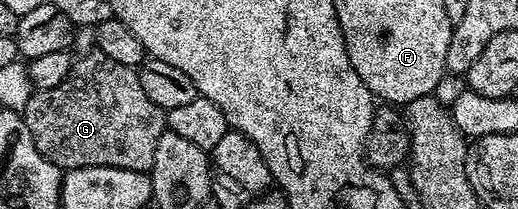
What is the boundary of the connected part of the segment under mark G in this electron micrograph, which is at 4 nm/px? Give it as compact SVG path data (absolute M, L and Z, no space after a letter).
M92 51L86 57L78 56L74 60L73 70L70 71L68 79L63 83L59 83L59 87L33 91L30 98L27 99L23 116L27 123L27 131L31 131L31 139L35 139L35 147L48 161L55 163L58 169L62 171L82 169L83 167L119 167L120 169L135 171L136 173L148 173L155 159L155 143L159 143L159 135L167 132L166 110L161 109L155 103L151 103L151 99L147 99L147 94L143 92L143 83L139 83L138 70L131 66L123 66L121 63L109 59L107 55L98 51Z

